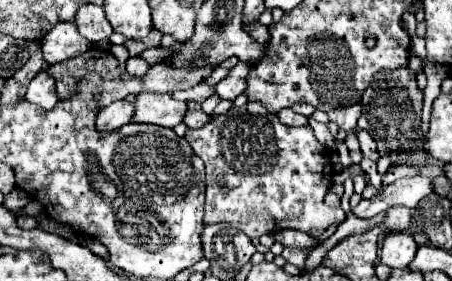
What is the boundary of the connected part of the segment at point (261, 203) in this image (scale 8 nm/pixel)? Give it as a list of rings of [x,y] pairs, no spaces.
[[[246,103],[240,109],[230,109],[218,119],[208,121],[200,129],[188,129],[184,137],[206,165],[204,225],[226,223],[246,233],[250,239],[258,239],[264,233],[278,233],[280,229],[298,229],[318,237],[330,225],[340,225],[342,219],[346,219],[346,213],[340,207],[334,209],[324,205],[324,195],[332,183],[330,151],[318,143],[310,125],[288,127],[260,103]]]

